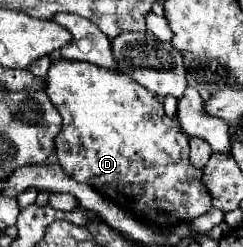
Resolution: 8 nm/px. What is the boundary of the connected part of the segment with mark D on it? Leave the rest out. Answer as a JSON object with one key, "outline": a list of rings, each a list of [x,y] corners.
{"outline":[[[77,60],[51,62],[45,82],[49,100],[63,116],[63,130],[55,138],[57,160],[71,178],[89,184],[123,206],[141,224],[167,228],[177,222],[191,222],[211,208],[211,196],[201,184],[201,172],[189,164],[189,138],[179,130],[179,124],[163,112],[163,102],[155,94],[129,76]]]}

